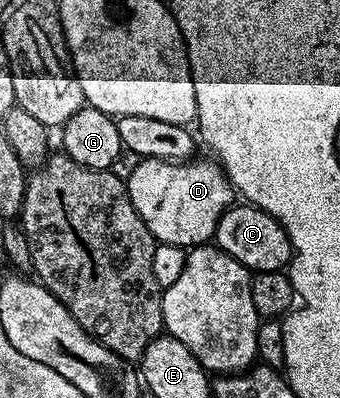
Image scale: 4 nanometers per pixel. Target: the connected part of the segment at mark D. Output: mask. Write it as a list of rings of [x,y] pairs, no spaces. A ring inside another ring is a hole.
[[[193,158],[183,162],[170,160],[146,160],[141,159],[140,164],[132,173],[127,173],[126,183],[130,202],[134,202],[134,210],[146,222],[152,237],[162,244],[173,244],[185,250],[191,250],[199,245],[207,244],[216,235],[216,227],[219,219],[225,211],[234,204],[234,189],[232,183],[224,175],[223,168],[215,159],[200,160]]]

